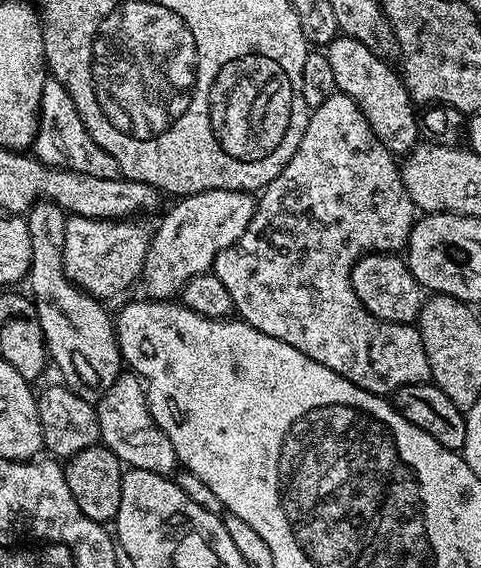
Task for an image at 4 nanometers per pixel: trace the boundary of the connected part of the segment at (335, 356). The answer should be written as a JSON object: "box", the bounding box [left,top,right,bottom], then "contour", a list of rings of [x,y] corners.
{"box":[212,92,430,396],"contour":[[[335,92],[332,96],[328,96],[328,100],[324,100],[324,104],[311,109],[306,131],[300,140],[300,148],[294,153],[292,160],[288,160],[288,164],[280,172],[280,176],[276,176],[276,180],[272,180],[266,185],[265,190],[261,191],[254,208],[254,215],[244,236],[240,236],[236,245],[229,246],[227,250],[221,250],[218,253],[212,272],[218,277],[220,284],[224,284],[224,288],[228,288],[228,296],[232,296],[232,304],[241,321],[247,322],[252,328],[256,328],[276,340],[284,340],[284,344],[292,344],[292,348],[304,352],[304,356],[316,360],[316,364],[324,364],[324,368],[332,368],[332,372],[344,376],[352,384],[379,396],[390,396],[401,386],[411,386],[417,382],[427,381],[430,378],[430,361],[424,352],[424,344],[417,325],[405,326],[404,324],[382,322],[376,316],[368,313],[360,304],[360,300],[352,288],[350,273],[353,272],[354,265],[362,259],[364,254],[375,252],[388,254],[401,251],[410,238],[415,221],[416,207],[404,188],[402,172],[395,155],[391,154],[388,148],[384,148],[384,144],[380,144],[376,132],[372,132],[364,112],[360,112],[357,104],[348,95]]]}

